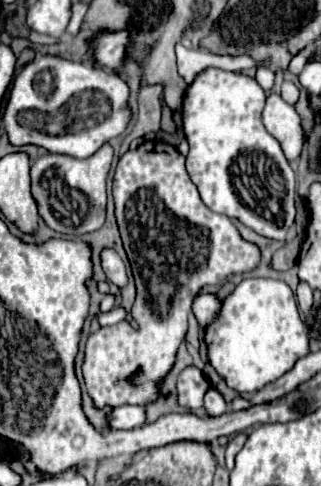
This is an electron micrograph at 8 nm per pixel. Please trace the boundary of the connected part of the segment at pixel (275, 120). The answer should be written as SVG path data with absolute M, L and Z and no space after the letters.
M272 93L266 99L262 113L264 127L278 139L288 161L294 161L302 153L302 125L300 115L292 105L288 105L280 95Z

